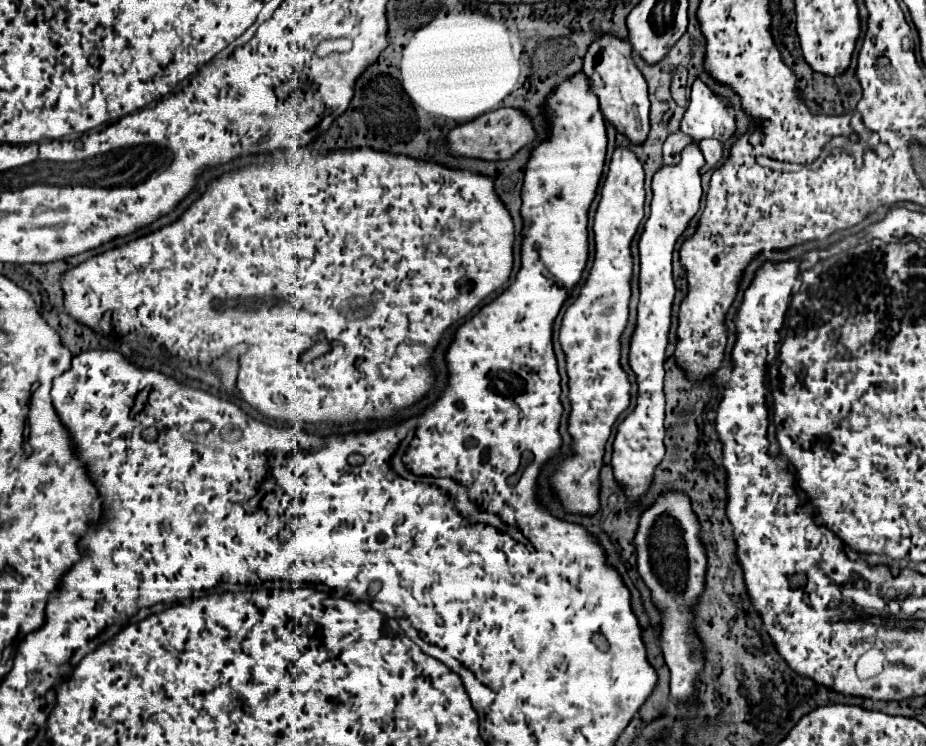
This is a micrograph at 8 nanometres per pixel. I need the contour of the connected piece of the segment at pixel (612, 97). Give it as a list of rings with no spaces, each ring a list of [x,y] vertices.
[[[602,34],[588,46],[588,52],[584,56],[584,74],[590,80],[592,78],[598,80],[592,84],[592,92],[600,98],[600,110],[604,118],[612,122],[618,132],[626,134],[634,144],[640,144],[650,130],[648,122],[650,100],[648,100],[646,80],[632,60],[630,40],[622,40],[614,34]]]

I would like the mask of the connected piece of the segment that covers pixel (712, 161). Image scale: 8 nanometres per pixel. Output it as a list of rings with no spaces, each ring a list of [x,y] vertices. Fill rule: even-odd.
[[[702,140],[698,146],[700,146],[700,150],[704,154],[704,160],[706,160],[706,166],[700,168],[700,174],[704,174],[704,172],[708,172],[710,168],[714,168],[720,162],[722,144],[718,140]]]

